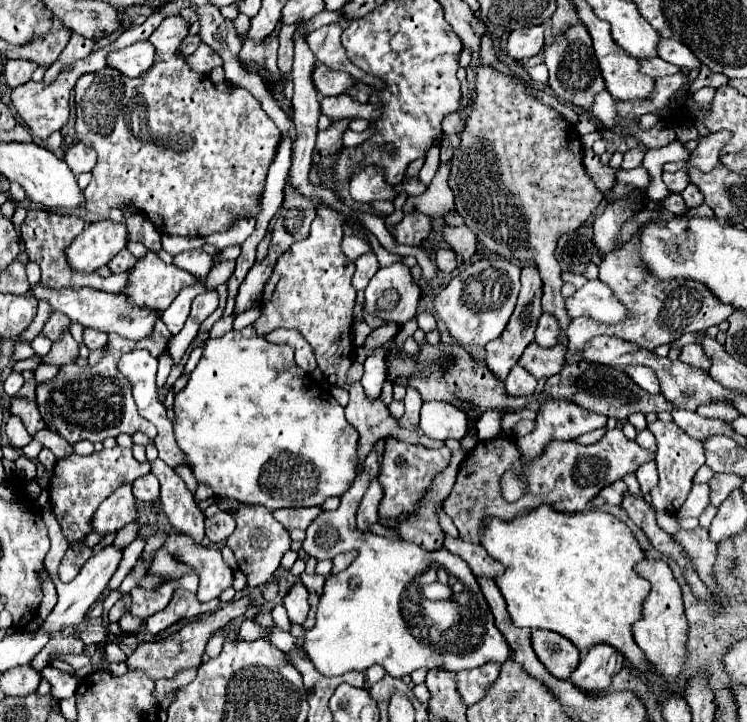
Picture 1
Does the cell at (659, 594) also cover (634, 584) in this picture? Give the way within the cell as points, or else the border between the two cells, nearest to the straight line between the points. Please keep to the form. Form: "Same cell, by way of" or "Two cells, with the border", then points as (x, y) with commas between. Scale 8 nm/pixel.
Two cells, with the border (635, 565), (636, 573), (651, 583), (650, 593), (643, 600), (642, 609)

